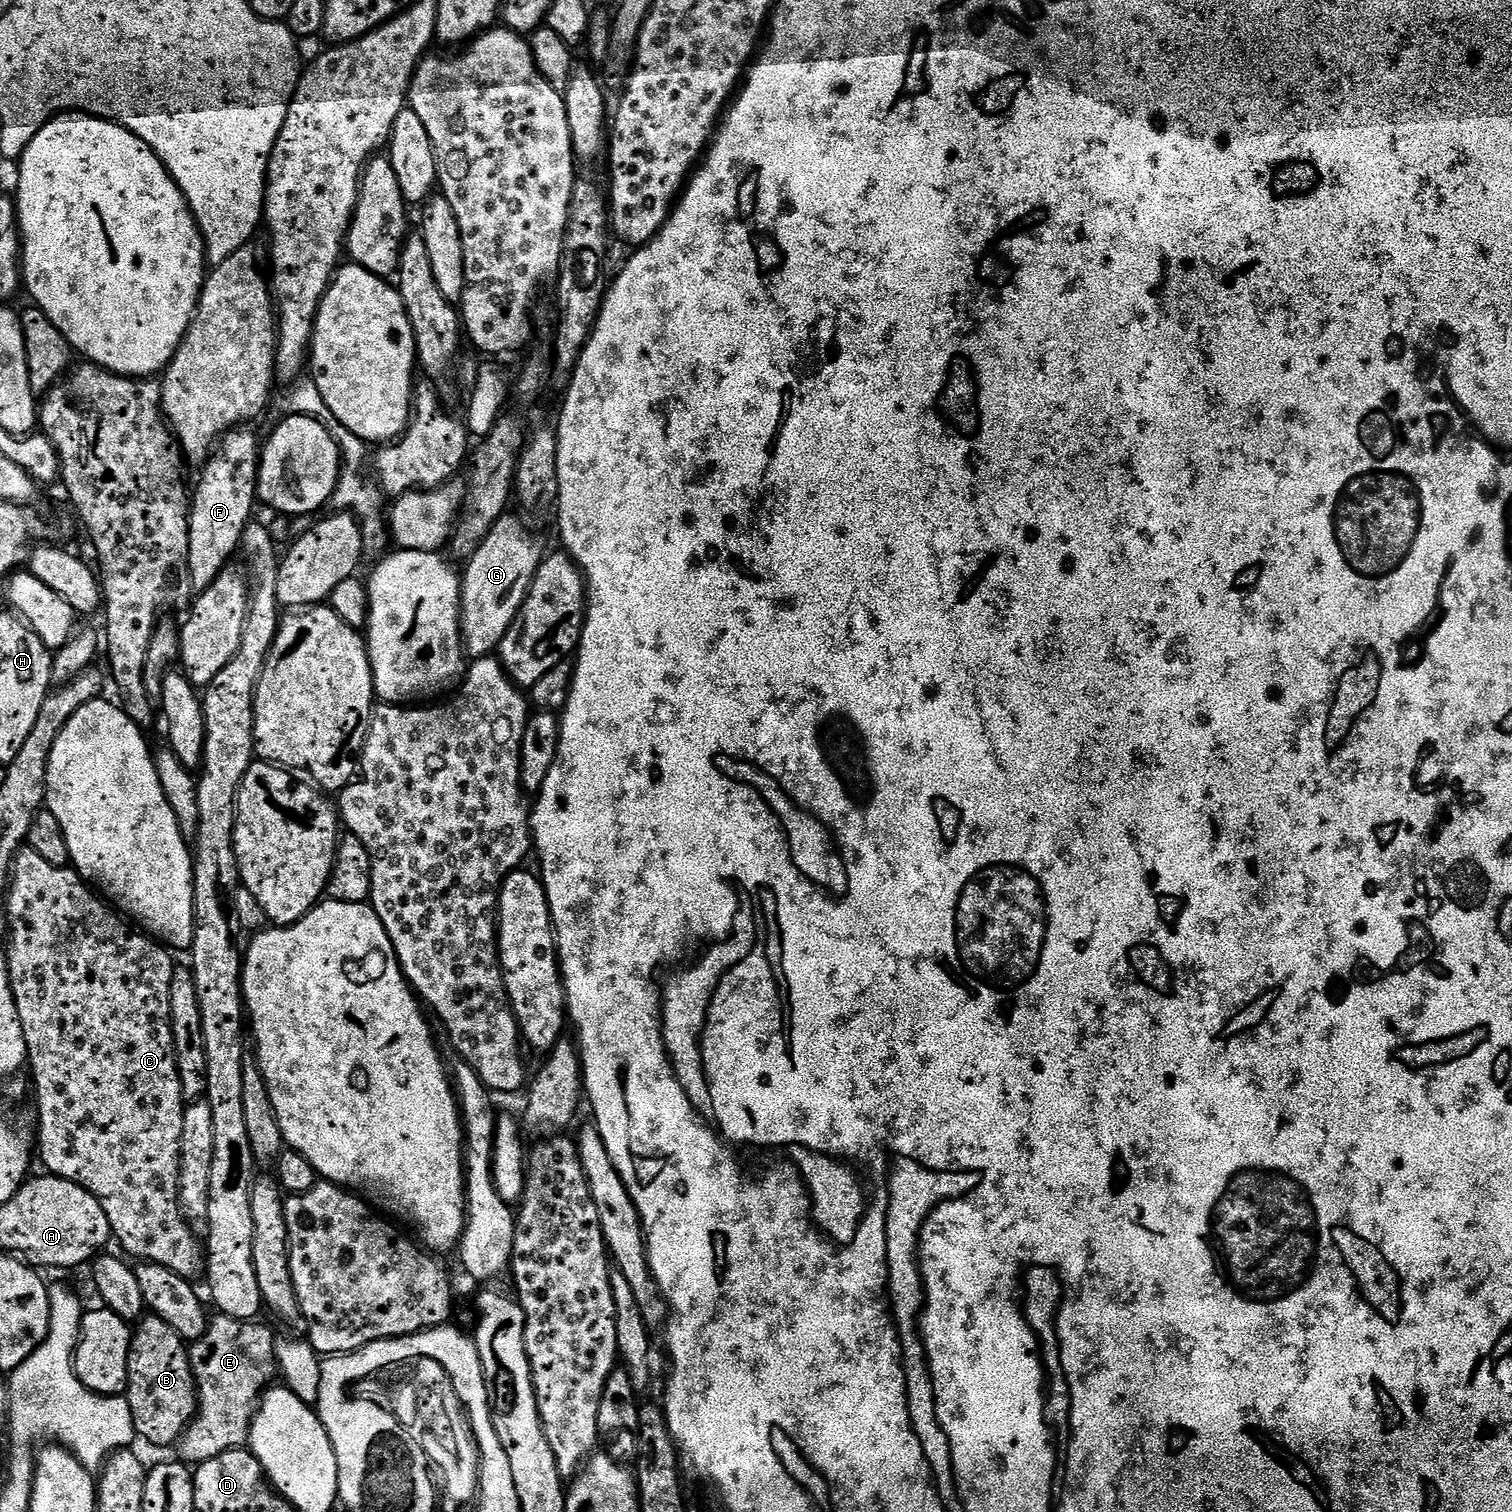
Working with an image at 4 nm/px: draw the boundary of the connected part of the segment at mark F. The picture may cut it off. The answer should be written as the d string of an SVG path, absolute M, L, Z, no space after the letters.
M252 430L225 434L199 471L200 481L190 496L188 514L188 573L193 593L208 589L229 567L228 559L241 551L244 531L253 523L252 507L257 507L256 473L260 467L261 445Z

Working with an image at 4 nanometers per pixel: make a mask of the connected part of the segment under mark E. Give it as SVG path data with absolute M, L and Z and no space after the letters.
M216 1314L209 1319L206 1334L202 1334L202 1338L191 1345L192 1373L196 1379L196 1395L200 1397L200 1406L196 1410L195 1418L178 1441L179 1459L183 1463L199 1466L210 1462L210 1458L218 1458L223 1452L233 1452L249 1443L256 1409L264 1393L275 1381L272 1379L277 1379L278 1376L277 1333L272 1333L266 1325L260 1323Z

